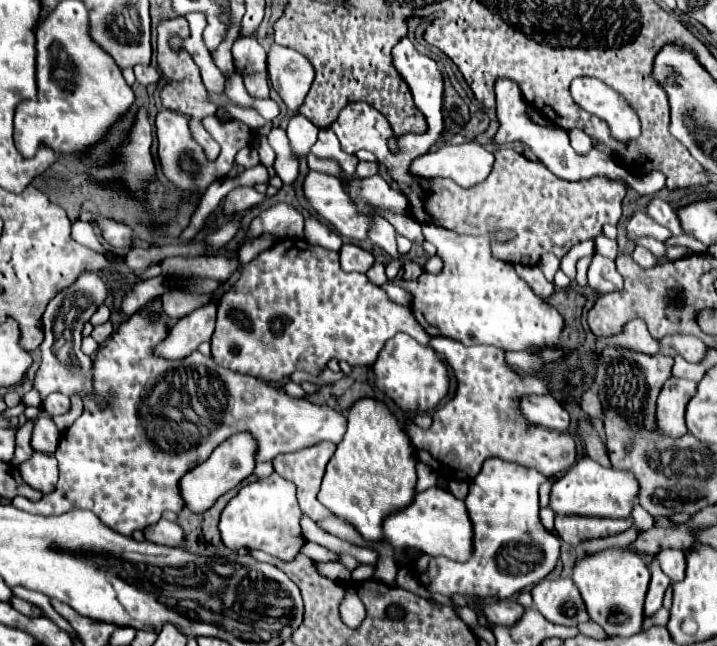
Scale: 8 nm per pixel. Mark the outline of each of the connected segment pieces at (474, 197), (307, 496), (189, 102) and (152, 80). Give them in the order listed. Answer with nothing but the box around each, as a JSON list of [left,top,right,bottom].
[[330,39,628,265],[274,441,336,521],[158,17,216,135],[134,65,160,85]]

